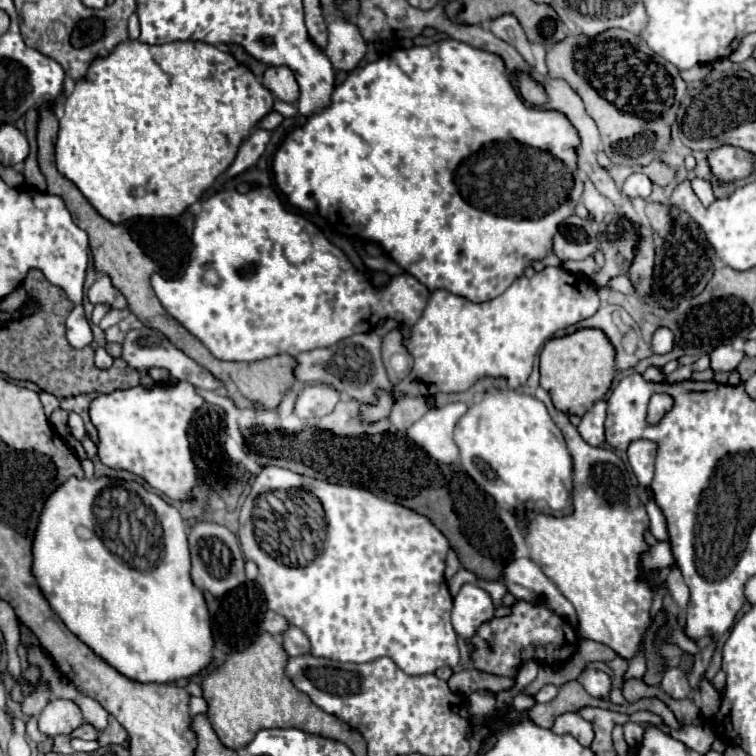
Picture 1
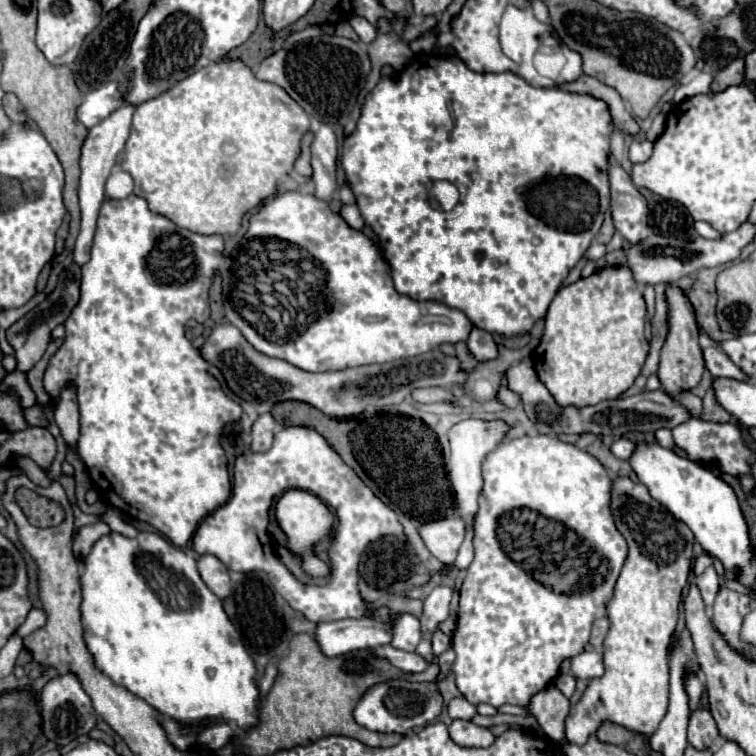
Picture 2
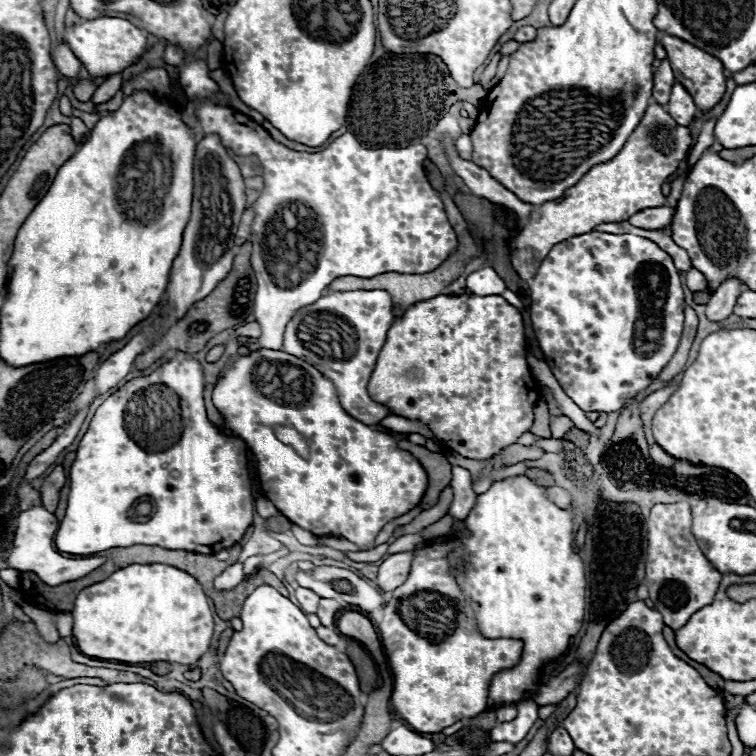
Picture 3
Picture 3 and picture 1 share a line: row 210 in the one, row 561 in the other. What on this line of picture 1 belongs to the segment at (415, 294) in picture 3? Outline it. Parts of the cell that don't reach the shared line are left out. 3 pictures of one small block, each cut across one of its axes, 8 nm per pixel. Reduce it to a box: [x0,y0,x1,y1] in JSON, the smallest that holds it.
[446,548,460,580]

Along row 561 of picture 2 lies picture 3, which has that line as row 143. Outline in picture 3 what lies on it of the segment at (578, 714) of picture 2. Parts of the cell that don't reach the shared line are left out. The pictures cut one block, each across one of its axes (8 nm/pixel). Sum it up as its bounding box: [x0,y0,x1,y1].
[510,104,690,280]

